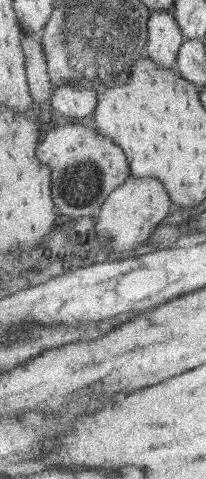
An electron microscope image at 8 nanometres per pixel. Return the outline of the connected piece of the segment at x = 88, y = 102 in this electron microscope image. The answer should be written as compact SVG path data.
M59 85L51 103L56 112L79 121L96 111L98 95L93 89L83 89L83 85Z

